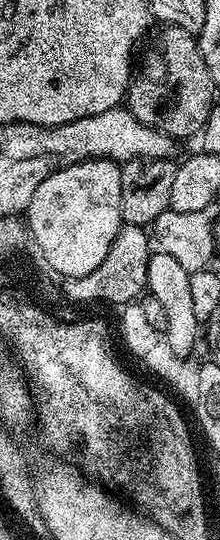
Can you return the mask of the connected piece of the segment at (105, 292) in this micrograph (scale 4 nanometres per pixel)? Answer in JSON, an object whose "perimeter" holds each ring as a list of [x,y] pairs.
{"perimeter":[[[121,224],[118,235],[114,235],[114,243],[110,243],[110,251],[106,251],[106,259],[102,259],[102,263],[98,263],[98,267],[94,267],[90,275],[67,278],[62,285],[63,294],[72,303],[74,301],[109,301],[112,305],[127,306],[147,290],[148,264],[153,252],[154,245],[150,240],[149,230],[145,226]]]}

